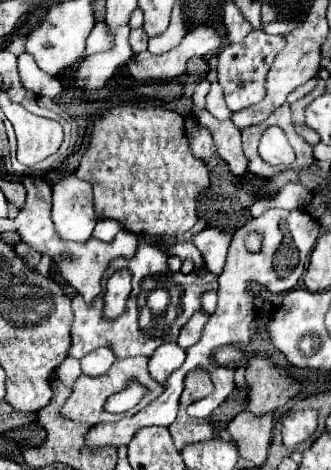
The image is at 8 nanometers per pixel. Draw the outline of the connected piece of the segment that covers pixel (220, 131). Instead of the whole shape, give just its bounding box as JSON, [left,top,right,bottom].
[194,110,248,176]

